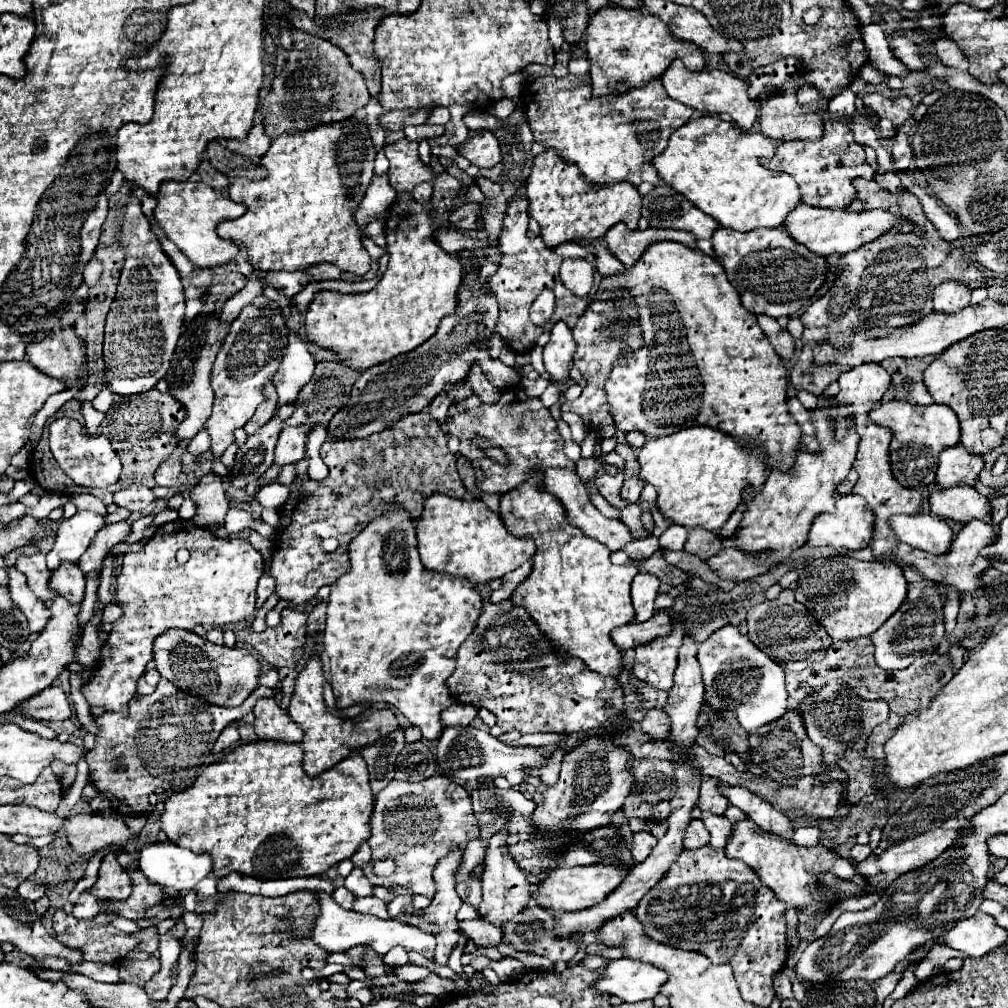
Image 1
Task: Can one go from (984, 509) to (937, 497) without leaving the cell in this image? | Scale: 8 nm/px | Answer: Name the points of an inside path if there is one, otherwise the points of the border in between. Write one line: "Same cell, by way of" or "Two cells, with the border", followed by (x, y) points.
Same cell, by way of (960, 509)

